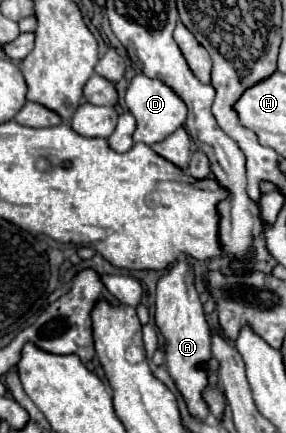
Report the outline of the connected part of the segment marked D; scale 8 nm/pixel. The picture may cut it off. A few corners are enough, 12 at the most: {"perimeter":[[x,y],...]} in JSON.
{"perimeter":[[136,74],[126,106],[134,142],[154,144],[184,126],[186,104],[162,80]]}

